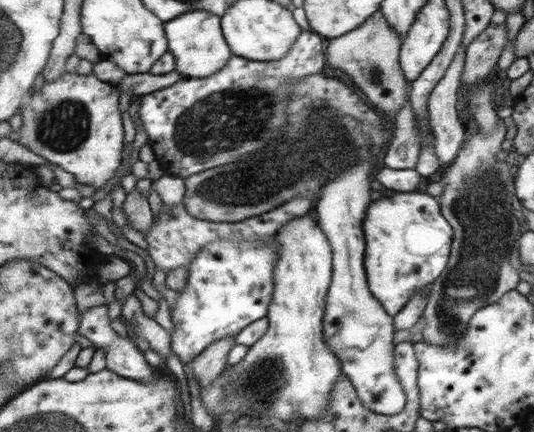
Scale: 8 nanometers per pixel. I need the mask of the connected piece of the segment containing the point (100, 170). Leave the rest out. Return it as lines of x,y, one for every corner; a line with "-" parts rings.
76,73
63,74
55,82
43,82
31,94
21,110
22,126
20,139
17,143
27,147
35,154
43,157
49,163
60,166
71,172
76,182
103,188
113,176
115,170
121,166
121,152
123,152
123,122
119,110
119,92
115,85
109,86
97,80
92,73
79,75

